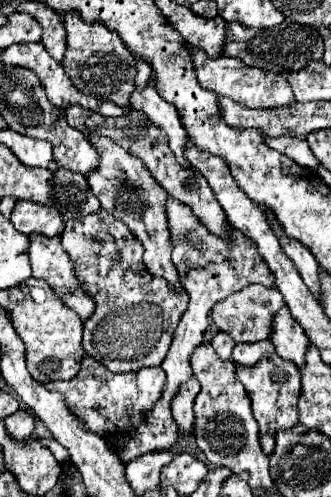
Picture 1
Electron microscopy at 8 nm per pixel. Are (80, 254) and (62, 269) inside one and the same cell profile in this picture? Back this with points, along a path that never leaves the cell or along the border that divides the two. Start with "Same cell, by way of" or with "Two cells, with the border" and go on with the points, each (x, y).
Two cells, with the border (60, 237), (62, 247), (73, 263), (73, 272), (77, 282), (81, 285), (82, 291), (89, 295), (90, 299), (94, 300), (93, 313), (84, 321)

